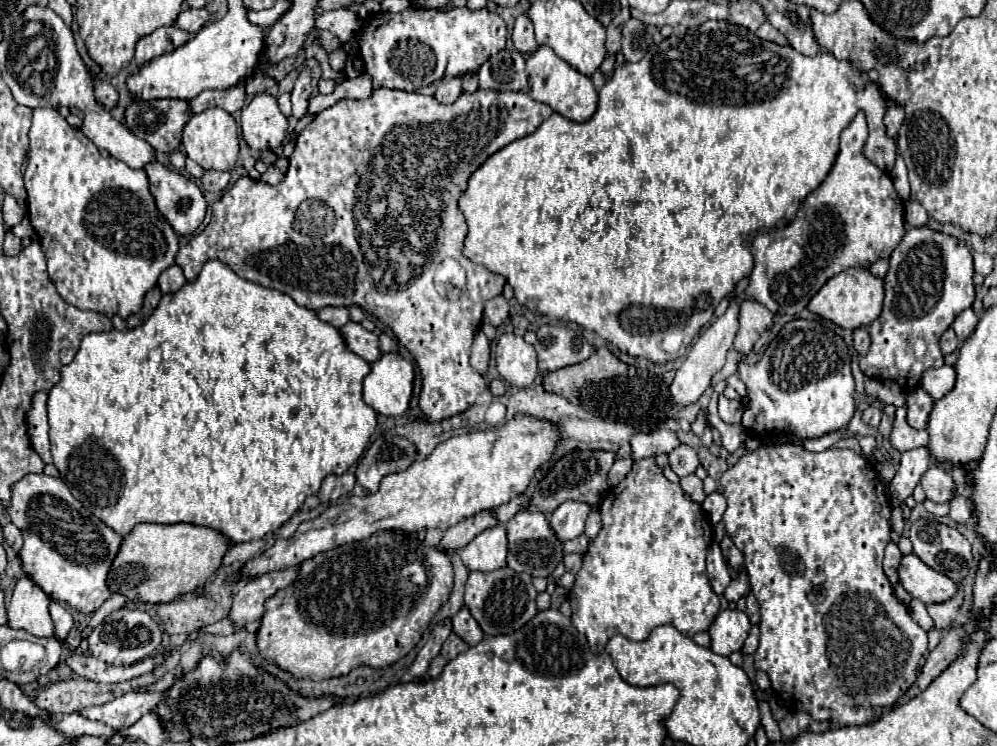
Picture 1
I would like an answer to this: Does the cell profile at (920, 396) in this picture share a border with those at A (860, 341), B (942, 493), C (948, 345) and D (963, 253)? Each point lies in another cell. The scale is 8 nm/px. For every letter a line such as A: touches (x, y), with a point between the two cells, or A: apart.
A: apart
B: apart
C: apart
D: touches (913, 389)

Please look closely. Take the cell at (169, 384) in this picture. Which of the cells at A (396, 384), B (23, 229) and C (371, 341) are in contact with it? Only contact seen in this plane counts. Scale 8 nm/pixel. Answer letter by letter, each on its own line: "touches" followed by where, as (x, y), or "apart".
A: touches (362, 392)
B: apart
C: touches (350, 349)

